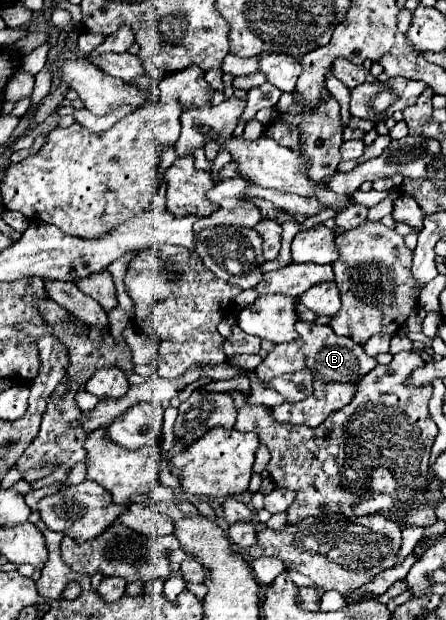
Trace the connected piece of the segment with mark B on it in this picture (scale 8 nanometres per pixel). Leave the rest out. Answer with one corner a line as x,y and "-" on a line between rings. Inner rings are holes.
297,321
295,331
299,333
299,337
293,339
291,343
279,343
271,353
267,353
267,357
255,369
255,373
261,381
271,381
273,377
279,377
285,373
309,369
313,375
313,393
297,403
285,401
277,407
271,407
271,415
275,417
275,421
281,421
281,423
317,427
331,413
343,409
351,401
351,397
355,397
355,381
367,375
377,365
377,359
367,357
365,349
359,343
351,341
351,337
335,335
333,329
327,325
317,325
313,321

